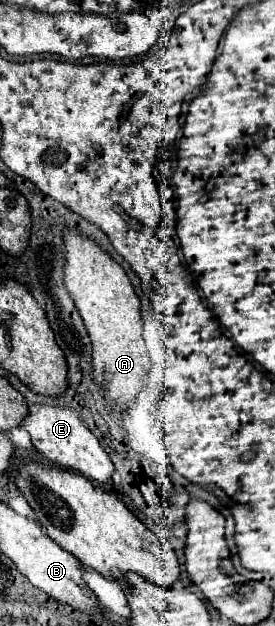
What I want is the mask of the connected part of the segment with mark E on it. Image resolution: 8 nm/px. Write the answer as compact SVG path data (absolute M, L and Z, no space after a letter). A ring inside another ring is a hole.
M36 405L34 411L30 411L26 415L26 419L22 421L22 427L30 433L32 445L52 463L72 469L76 473L82 473L84 477L88 477L96 483L110 481L114 465L112 465L108 453L102 449L100 441L84 425L82 417L76 409L54 407L54 405Z

